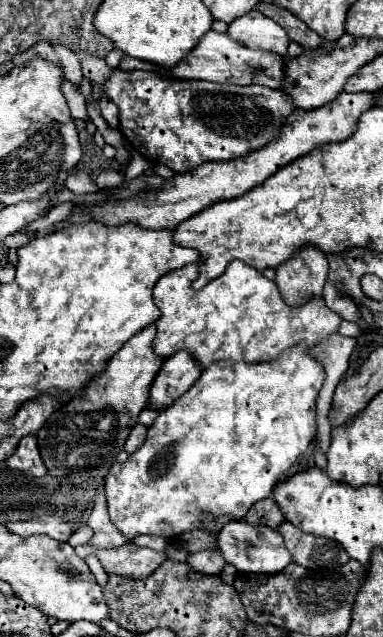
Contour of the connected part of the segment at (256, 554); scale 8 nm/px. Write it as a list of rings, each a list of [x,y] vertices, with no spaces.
[[[231,521],[231,523],[223,525],[223,529],[219,531],[219,537],[217,537],[217,545],[223,551],[225,561],[231,563],[239,573],[273,575],[277,571],[283,571],[289,563],[293,563],[277,529],[249,525],[247,521]]]

